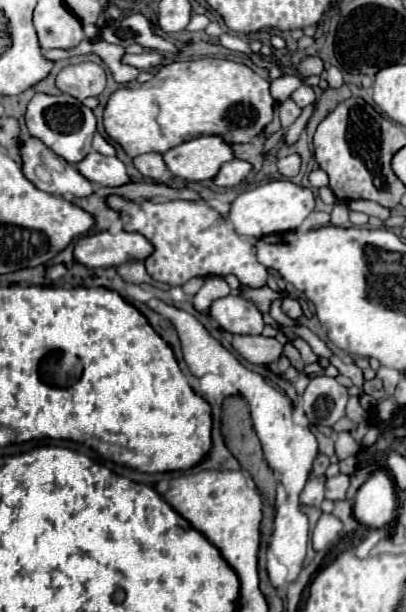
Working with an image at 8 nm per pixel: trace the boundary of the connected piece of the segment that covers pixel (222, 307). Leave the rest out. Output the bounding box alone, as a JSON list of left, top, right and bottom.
[210,296,264,334]

